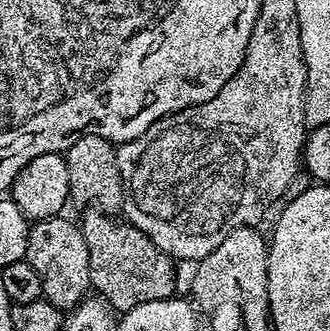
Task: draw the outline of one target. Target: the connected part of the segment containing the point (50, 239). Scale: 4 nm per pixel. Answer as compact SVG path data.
M66 216L37 219L30 227L25 261L30 262L32 268L36 268L36 276L40 276L42 298L58 310L73 310L91 293L88 244L84 244L82 228L77 221L69 222Z

